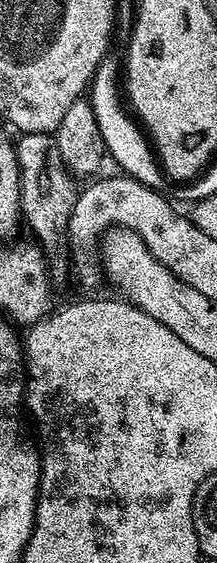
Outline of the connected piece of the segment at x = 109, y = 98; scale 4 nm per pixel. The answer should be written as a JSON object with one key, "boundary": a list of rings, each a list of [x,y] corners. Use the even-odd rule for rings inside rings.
{"boundary":[[[113,55],[103,57],[98,64],[98,70],[94,73],[93,81],[88,86],[88,100],[96,111],[96,123],[100,123],[100,135],[104,135],[109,160],[111,162],[114,160],[122,168],[119,170],[125,176],[136,179],[141,185],[146,185],[150,189],[161,190],[162,181],[164,182],[162,166],[147,134],[140,128],[139,122],[124,108],[124,101],[120,96],[119,58],[117,61]],[[122,105],[124,110],[122,110]]]}

